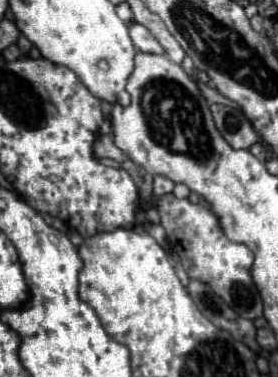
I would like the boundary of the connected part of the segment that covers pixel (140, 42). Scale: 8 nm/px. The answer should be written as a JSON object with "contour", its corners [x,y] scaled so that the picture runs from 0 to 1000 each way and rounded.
{"contour":[[[482,58],[468,69],[468,101],[482,111],[482,122],[504,133],[504,138],[547,138],[547,143],[590,143],[590,127],[568,117],[568,106],[496,58]]]}

